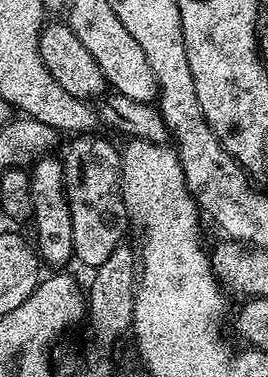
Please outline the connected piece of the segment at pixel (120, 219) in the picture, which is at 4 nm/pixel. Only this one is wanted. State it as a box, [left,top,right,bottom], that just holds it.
[63,132,129,268]

